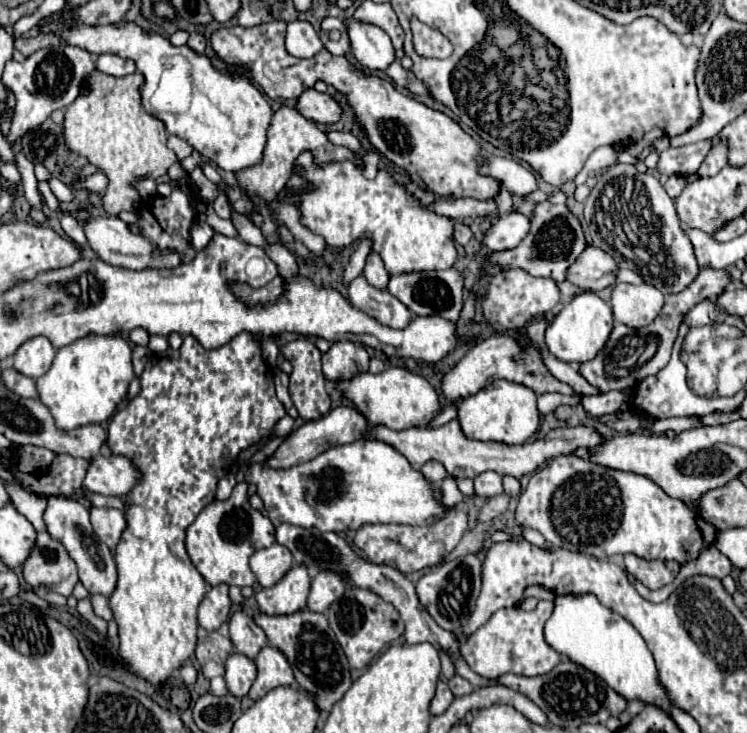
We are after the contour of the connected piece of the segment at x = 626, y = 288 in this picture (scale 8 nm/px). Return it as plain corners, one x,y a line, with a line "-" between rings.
617,283
613,287
611,297
615,321
633,329
643,329
651,325
663,307
661,291
647,283
643,285

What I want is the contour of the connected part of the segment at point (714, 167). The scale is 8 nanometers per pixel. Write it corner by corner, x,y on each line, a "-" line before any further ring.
719,139
717,143
713,143
709,155
705,157
705,161
701,163
701,167
697,171
699,177
713,177
713,175
717,175
727,165
727,151
729,151
729,147
727,147
725,139

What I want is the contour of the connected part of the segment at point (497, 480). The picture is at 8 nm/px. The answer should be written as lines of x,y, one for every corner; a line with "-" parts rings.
485,471
485,473
477,475
477,477
475,477
475,493
477,493
479,497
483,497
483,499
503,493
501,475
495,473
495,471

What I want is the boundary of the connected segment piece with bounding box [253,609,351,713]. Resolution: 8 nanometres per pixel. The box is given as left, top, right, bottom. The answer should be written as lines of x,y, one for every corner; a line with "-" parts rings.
301,609
291,615
267,615
257,611
253,621
265,631
269,645
279,647
287,655
299,687
303,687
315,697
321,711
327,713
333,707
333,703
339,701
351,687
347,657
339,647
339,643
335,641
335,633
329,627
329,621
323,613

